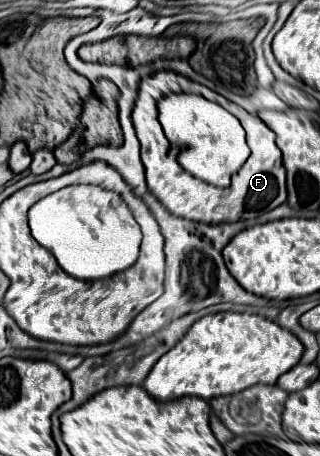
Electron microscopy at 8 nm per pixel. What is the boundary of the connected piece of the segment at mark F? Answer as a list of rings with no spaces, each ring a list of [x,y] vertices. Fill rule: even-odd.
[[[159,71],[147,79],[141,81],[139,87],[139,97],[133,107],[133,125],[137,131],[137,139],[141,143],[141,161],[145,165],[145,177],[147,177],[147,187],[149,191],[165,205],[169,213],[175,217],[215,225],[215,223],[233,223],[233,221],[245,221],[245,219],[255,219],[275,207],[279,207],[287,199],[287,189],[285,189],[285,167],[281,163],[281,151],[275,145],[275,133],[255,115],[247,113],[233,101],[225,99],[223,95],[207,89],[205,85],[199,85],[195,81],[189,81],[181,75],[175,75],[171,71]],[[169,93],[193,93],[193,95],[203,95],[209,101],[219,103],[225,107],[231,115],[235,115],[245,133],[247,133],[247,145],[251,149],[249,159],[245,165],[233,175],[233,183],[229,189],[217,189],[205,181],[195,179],[189,175],[179,163],[175,161],[175,151],[171,149],[171,143],[167,143],[167,137],[163,135],[163,127],[157,119],[157,101],[163,95]]]

